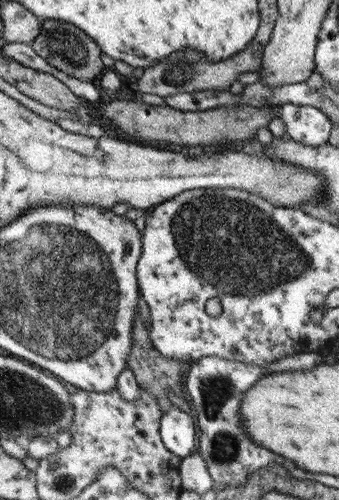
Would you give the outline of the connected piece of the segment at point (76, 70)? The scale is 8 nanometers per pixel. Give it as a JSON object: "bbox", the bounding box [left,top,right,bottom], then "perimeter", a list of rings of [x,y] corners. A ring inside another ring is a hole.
{"bbox":[31,19,107,84],"perimeter":[[[61,19],[42,20],[39,34],[31,45],[35,53],[43,58],[49,66],[55,66],[55,68],[62,70],[70,77],[82,81],[96,84],[107,70],[101,61],[102,51],[92,38],[77,26]]]}

